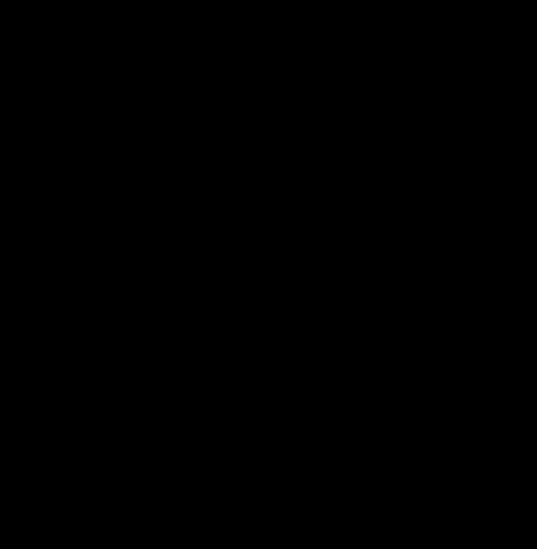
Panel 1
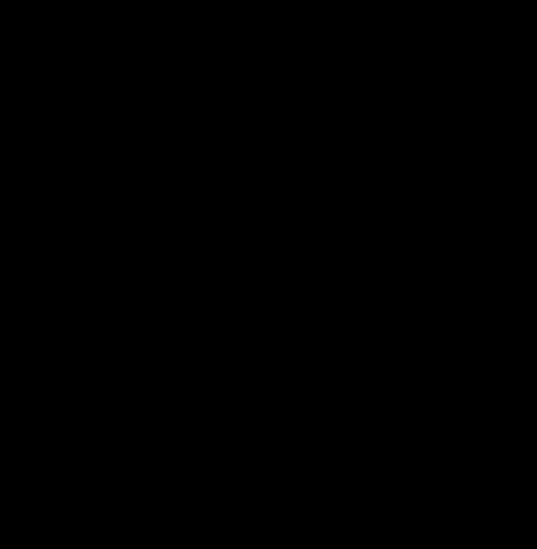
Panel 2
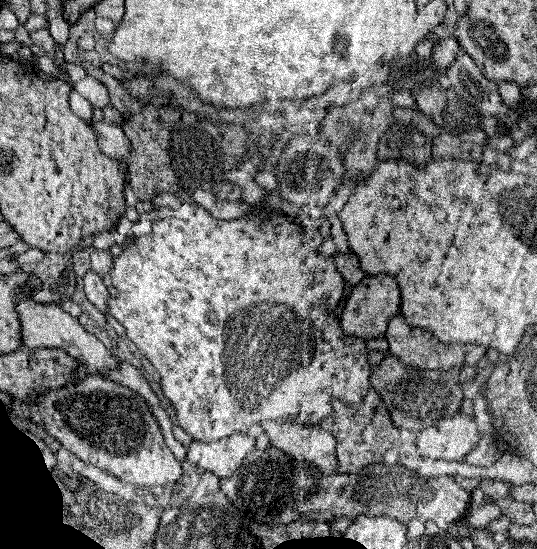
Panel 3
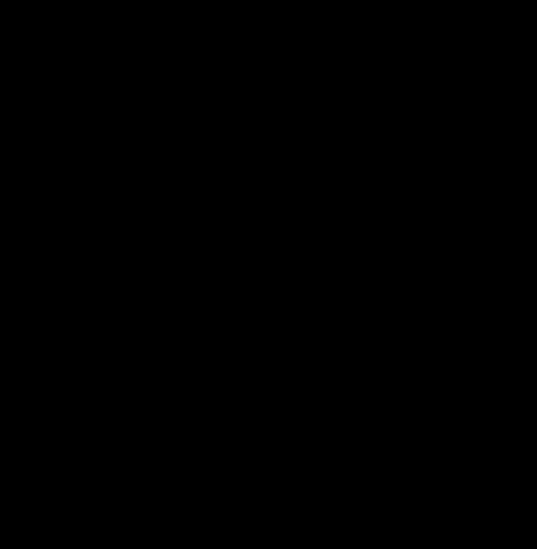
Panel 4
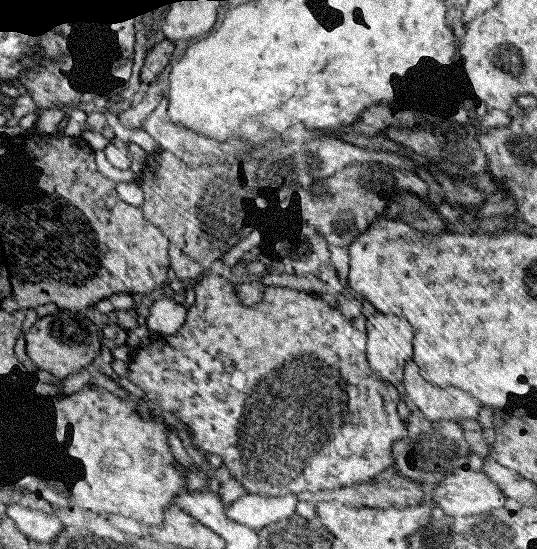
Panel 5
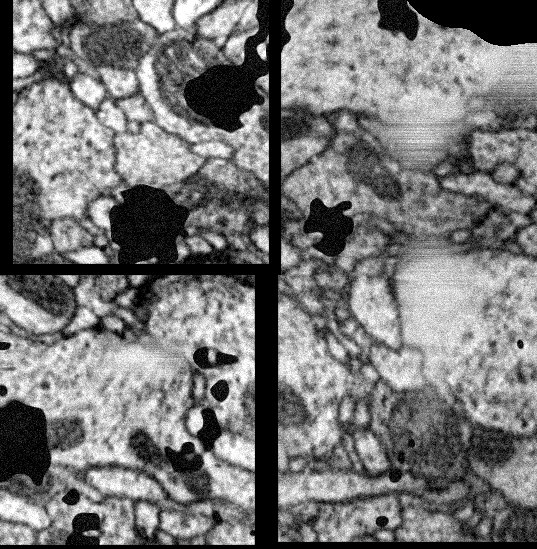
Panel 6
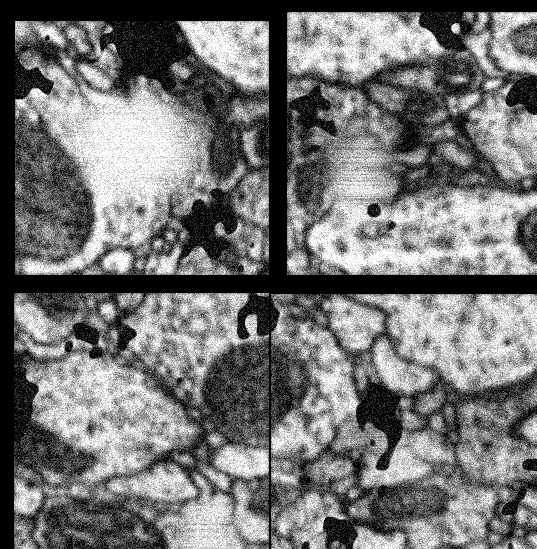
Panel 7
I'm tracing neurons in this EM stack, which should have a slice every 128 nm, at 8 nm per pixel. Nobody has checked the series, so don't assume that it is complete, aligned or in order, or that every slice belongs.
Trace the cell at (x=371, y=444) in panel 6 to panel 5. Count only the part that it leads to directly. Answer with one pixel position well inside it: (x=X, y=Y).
(x=512, y=486)

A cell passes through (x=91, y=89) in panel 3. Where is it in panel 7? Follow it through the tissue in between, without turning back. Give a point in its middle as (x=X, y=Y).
(x=98, y=79)

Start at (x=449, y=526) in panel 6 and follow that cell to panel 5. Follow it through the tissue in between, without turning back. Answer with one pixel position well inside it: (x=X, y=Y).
(x=502, y=541)

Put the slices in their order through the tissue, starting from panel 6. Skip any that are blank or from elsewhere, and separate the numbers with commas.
6, 7, 5, 3

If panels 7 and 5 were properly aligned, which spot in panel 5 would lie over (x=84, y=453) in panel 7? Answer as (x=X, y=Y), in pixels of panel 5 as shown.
(x=105, y=490)

